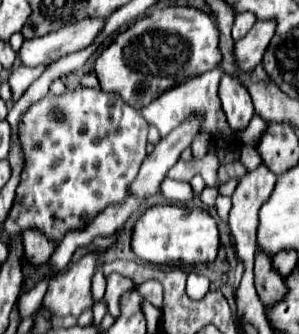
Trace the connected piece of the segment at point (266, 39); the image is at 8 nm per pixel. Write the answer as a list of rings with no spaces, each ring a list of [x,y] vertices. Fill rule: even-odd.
[[[273,20],[257,22],[249,30],[249,34],[235,44],[233,52],[235,52],[235,60],[237,60],[239,70],[253,70],[261,62],[273,34],[275,34],[275,22]]]

